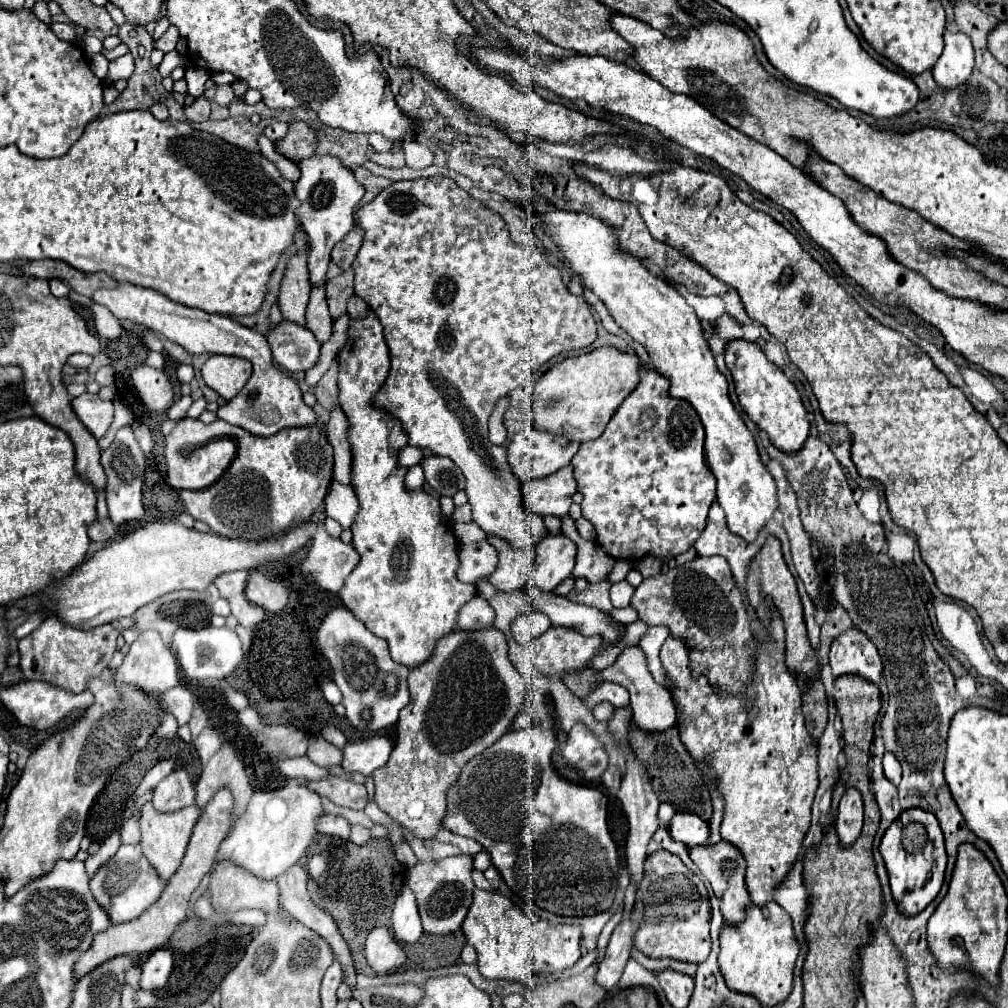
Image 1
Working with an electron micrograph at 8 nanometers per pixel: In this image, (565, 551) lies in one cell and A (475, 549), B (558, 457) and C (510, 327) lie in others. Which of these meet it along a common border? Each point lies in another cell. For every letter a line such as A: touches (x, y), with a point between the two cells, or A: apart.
A: apart
B: apart
C: touches (540, 541)

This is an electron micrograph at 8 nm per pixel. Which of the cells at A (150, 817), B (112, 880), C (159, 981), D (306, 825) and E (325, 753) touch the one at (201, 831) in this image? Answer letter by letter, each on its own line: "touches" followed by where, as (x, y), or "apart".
A: touches (186, 846)
B: touches (145, 911)
C: touches (152, 951)
D: touches (223, 839)
E: apart

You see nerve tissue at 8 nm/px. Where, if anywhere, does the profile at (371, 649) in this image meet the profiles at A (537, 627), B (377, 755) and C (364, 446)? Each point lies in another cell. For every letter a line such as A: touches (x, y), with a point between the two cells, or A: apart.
A: apart
B: touches (373, 733)
C: touches (376, 635)

